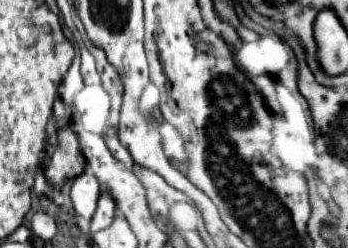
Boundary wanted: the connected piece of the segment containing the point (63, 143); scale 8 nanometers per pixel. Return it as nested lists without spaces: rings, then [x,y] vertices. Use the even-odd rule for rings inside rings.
[[[62,127],[58,131],[58,147],[50,161],[46,163],[46,179],[52,185],[64,185],[68,179],[80,175],[84,171],[86,159],[80,151],[78,135],[72,131],[72,127]]]

